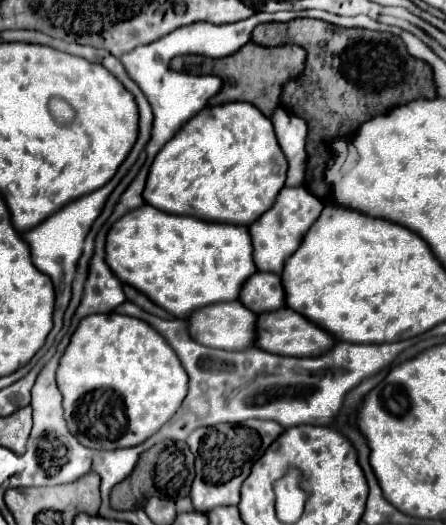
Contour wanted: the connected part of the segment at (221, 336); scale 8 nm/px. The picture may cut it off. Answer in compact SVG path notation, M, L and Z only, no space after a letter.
M239 300L205 306L205 310L197 310L197 314L187 318L187 322L189 334L193 334L193 338L203 346L223 350L245 350L255 346L255 314Z

